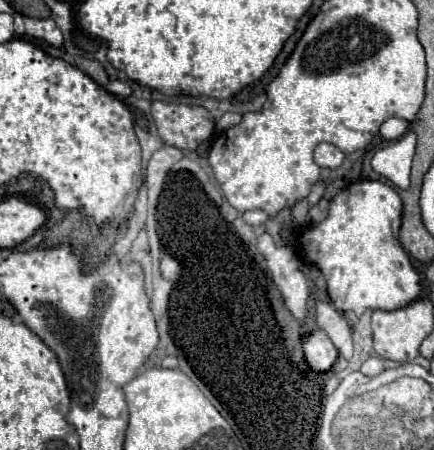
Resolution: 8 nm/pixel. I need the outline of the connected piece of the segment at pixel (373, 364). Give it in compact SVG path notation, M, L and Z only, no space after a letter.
M370 357L370 359L366 359L366 361L362 363L362 367L360 367L360 373L368 375L368 377L376 377L376 375L380 375L382 371L384 371L384 361L382 361L380 357Z

